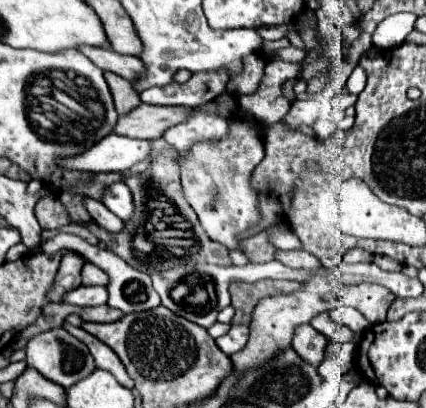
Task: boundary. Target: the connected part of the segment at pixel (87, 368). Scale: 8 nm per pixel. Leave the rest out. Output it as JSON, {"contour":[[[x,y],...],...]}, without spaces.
{"contour":[[[62,327],[32,337],[26,345],[26,363],[28,367],[34,367],[42,377],[58,383],[64,389],[76,385],[76,381],[82,381],[84,377],[88,377],[88,373],[92,373],[92,369],[96,369],[94,357],[90,355],[88,347]]]}

